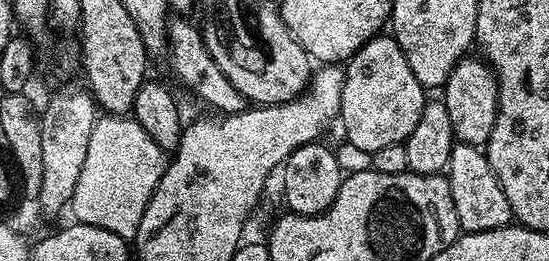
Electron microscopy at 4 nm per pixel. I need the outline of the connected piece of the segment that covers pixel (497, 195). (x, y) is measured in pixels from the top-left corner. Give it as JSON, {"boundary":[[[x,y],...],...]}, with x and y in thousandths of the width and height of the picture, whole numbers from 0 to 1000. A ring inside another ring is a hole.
{"boundary":[[[825,556],[812,678],[820,751],[827,751],[827,812],[834,812],[834,858],[843,893],[893,889],[900,874],[934,862],[929,766],[922,766],[922,736],[914,736],[914,705],[893,644],[889,594],[876,563]]]}

